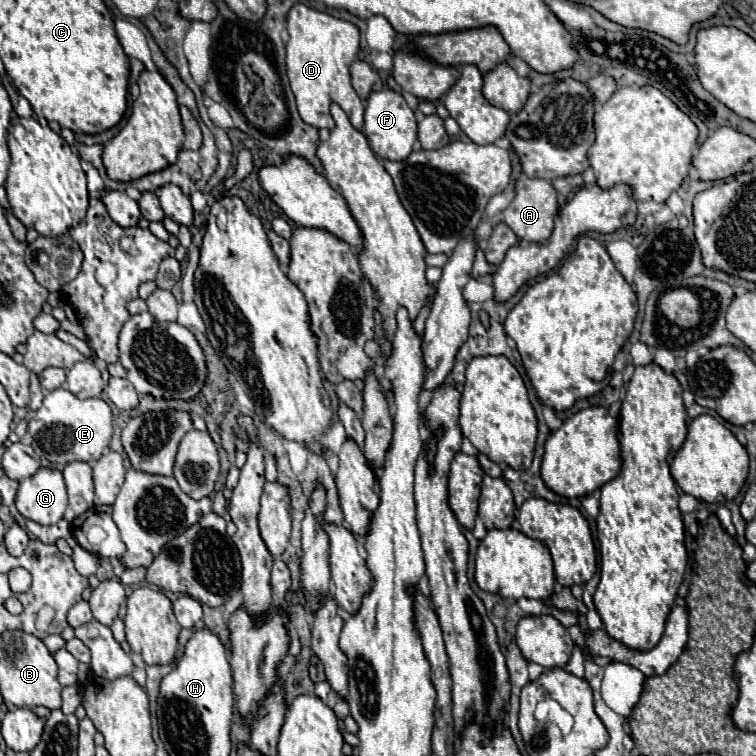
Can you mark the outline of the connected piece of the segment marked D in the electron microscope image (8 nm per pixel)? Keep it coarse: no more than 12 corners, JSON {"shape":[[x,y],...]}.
{"shape":[[296,3],[286,67],[304,123],[332,129],[338,103],[364,131],[350,83],[360,33]]}

